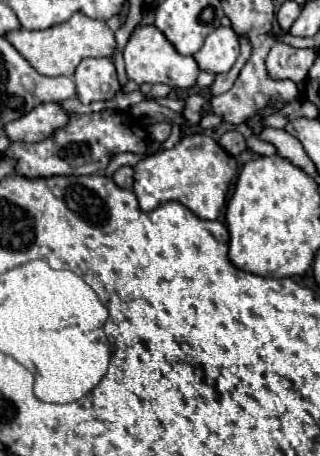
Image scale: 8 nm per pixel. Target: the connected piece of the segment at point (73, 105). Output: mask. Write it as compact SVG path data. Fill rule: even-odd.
M74 98L74 100L64 100L62 106L64 106L64 110L76 112L76 114L90 114L90 112L92 112L92 106L84 106L78 98Z

